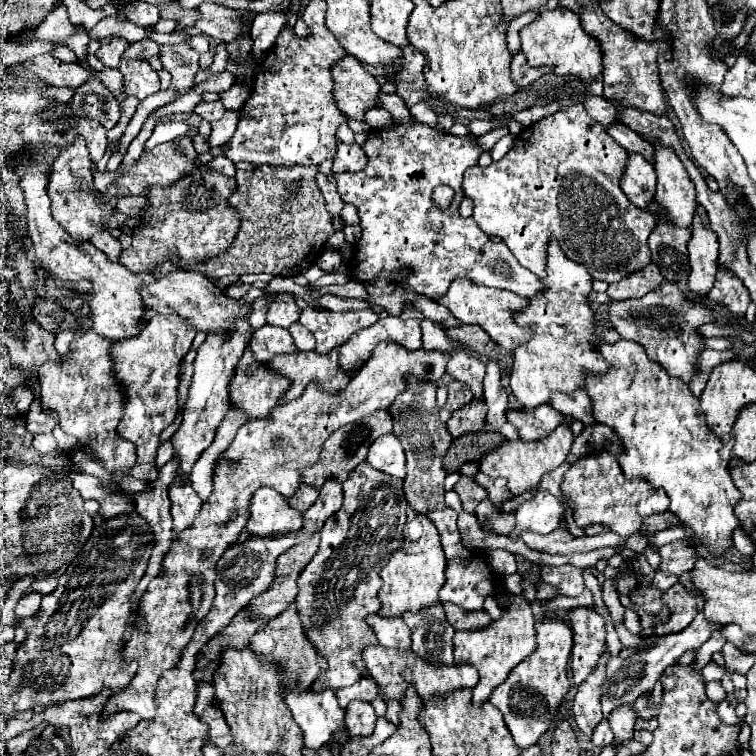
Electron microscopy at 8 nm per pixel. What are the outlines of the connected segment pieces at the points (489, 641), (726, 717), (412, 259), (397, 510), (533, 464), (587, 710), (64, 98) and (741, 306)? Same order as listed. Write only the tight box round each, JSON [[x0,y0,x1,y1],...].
[[454,591,536,705],[717,695,742,725],[336,119,542,299],[298,461,408,691],[480,419,574,495],[572,655,610,737],[44,87,76,103],[708,267,750,319]]

